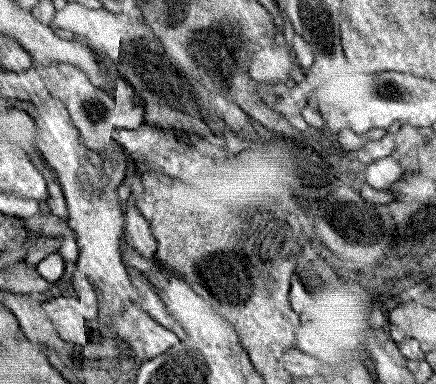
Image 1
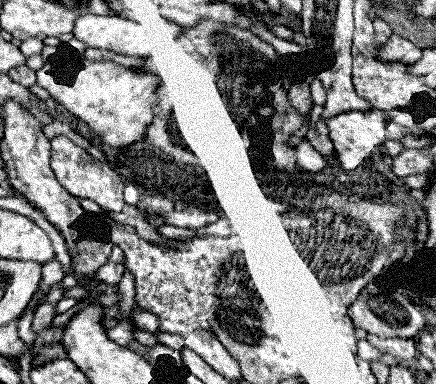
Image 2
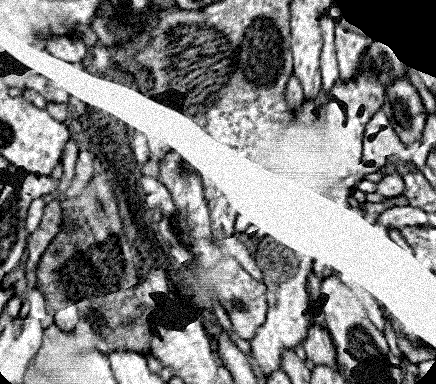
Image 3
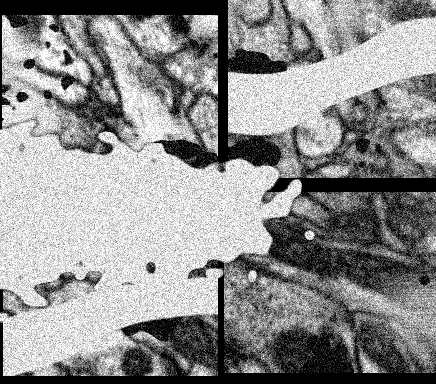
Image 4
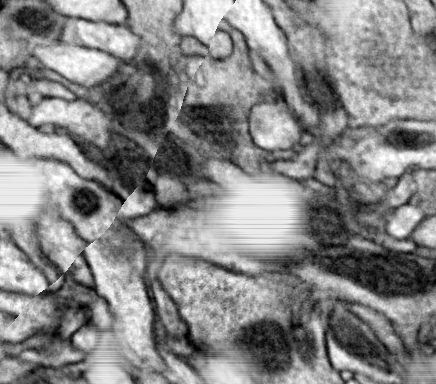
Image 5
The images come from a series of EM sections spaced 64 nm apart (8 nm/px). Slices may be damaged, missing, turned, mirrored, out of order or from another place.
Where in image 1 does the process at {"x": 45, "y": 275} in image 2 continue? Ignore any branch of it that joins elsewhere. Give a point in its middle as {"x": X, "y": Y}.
{"x": 55, "y": 197}

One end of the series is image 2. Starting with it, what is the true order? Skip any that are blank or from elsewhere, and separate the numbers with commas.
2, 3, 1, 5, 4

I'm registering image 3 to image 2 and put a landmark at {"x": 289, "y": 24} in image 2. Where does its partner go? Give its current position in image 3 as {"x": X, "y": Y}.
{"x": 14, "y": 287}

